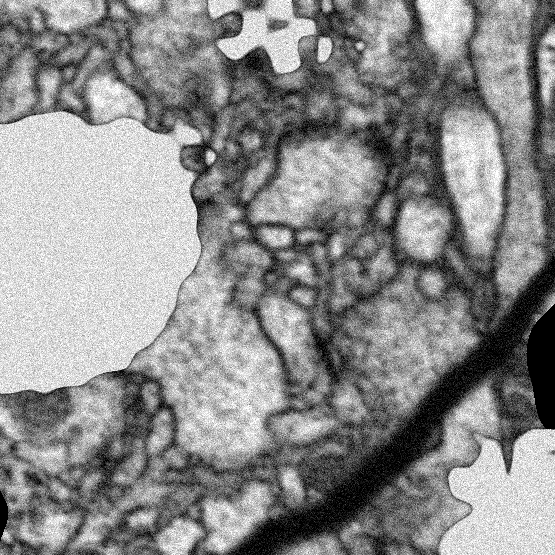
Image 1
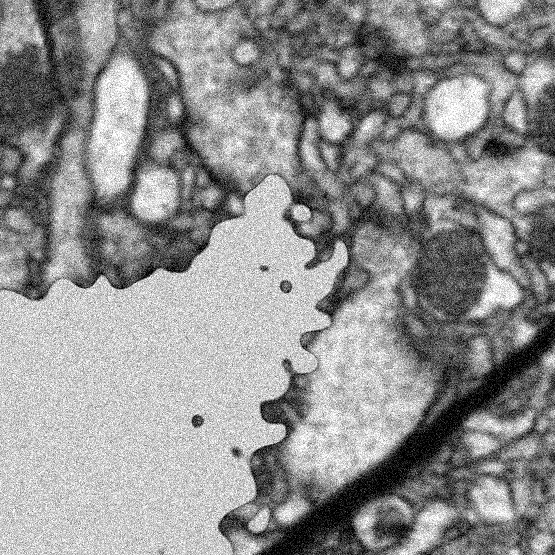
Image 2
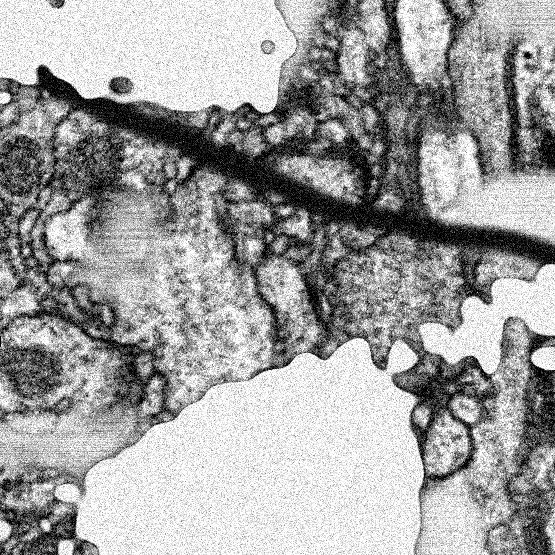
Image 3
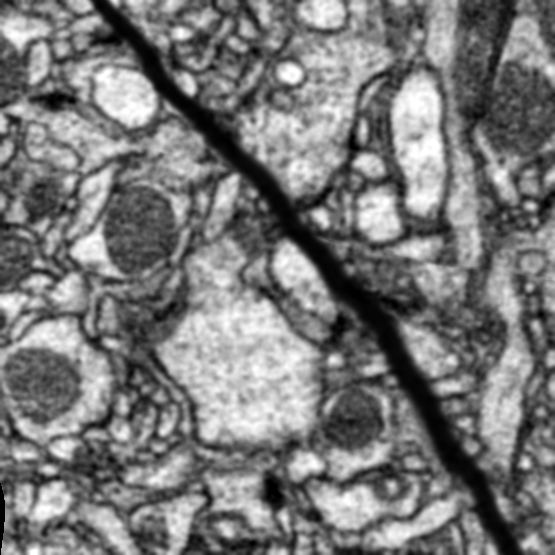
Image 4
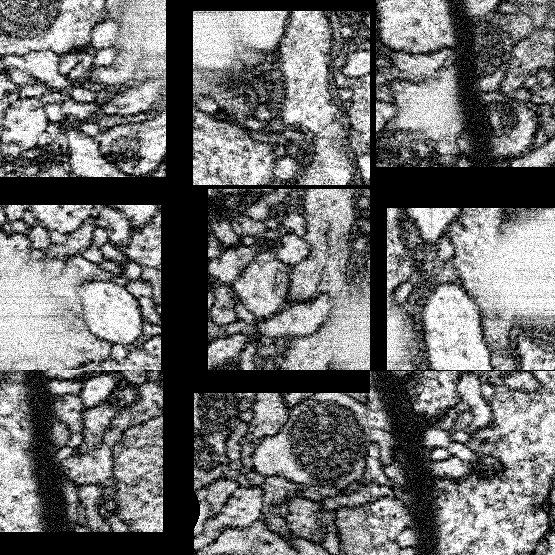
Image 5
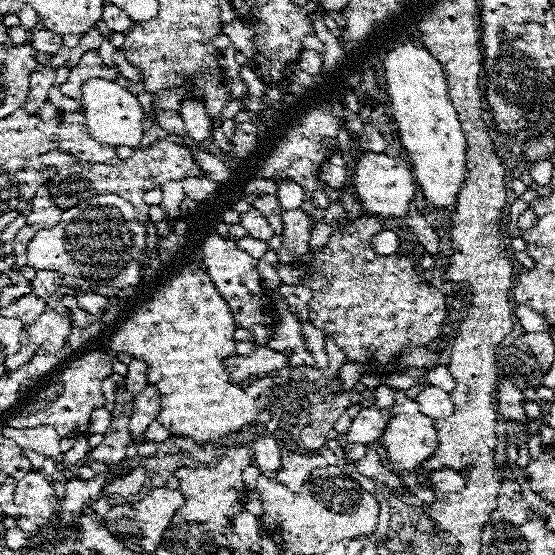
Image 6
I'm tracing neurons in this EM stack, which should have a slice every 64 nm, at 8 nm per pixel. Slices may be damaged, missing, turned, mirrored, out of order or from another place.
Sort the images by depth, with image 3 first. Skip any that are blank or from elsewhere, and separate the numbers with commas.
3, 1, 6, 5, 2, 4

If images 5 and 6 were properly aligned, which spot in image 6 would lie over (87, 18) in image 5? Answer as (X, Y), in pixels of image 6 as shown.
(84, 398)

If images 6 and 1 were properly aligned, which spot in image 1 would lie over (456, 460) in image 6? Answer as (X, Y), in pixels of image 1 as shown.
(462, 456)

